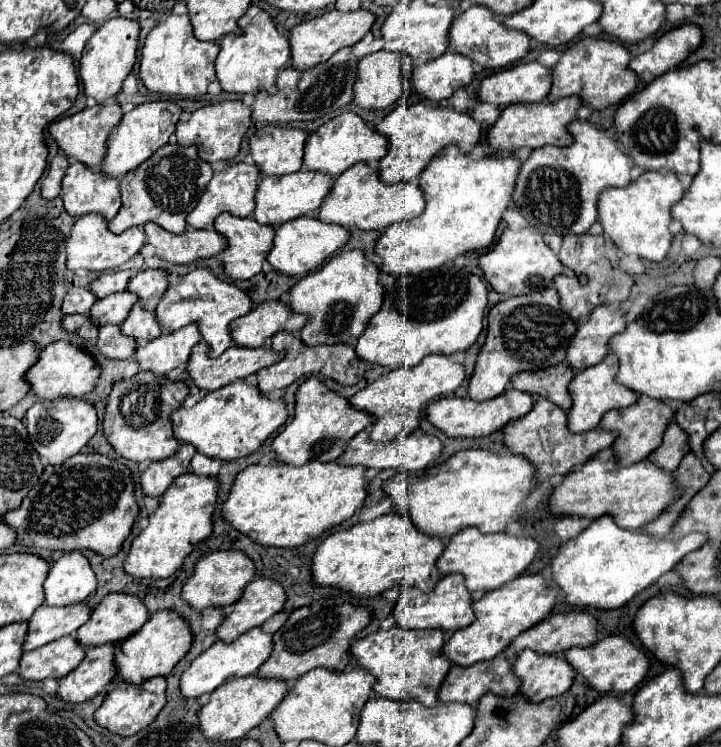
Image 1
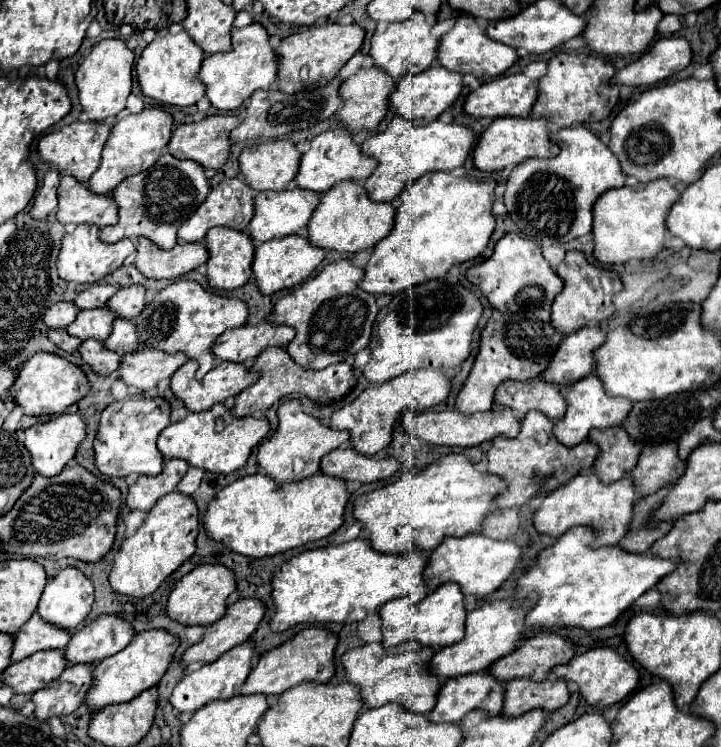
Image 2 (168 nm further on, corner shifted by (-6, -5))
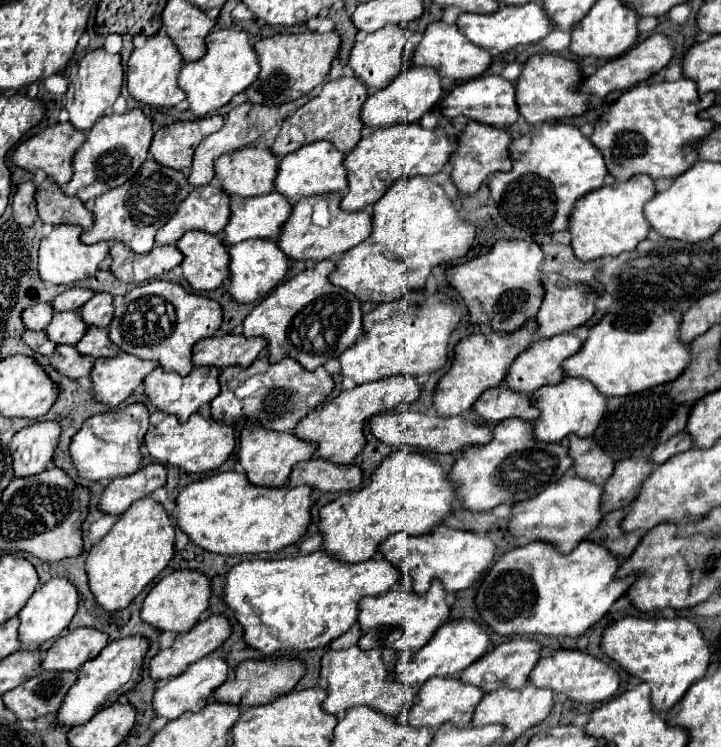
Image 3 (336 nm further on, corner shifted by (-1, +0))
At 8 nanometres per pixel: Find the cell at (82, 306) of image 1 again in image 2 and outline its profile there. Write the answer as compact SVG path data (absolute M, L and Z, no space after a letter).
M57 302L45 312L43 320L49 328L67 328L75 320L77 312L79 310L73 302Z

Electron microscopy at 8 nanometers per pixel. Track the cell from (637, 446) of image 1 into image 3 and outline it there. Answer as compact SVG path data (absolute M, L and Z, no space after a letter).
M568 437L568 455L572 455L572 469L580 479L588 479L590 483L604 485L612 471L614 461L602 451L602 447L592 437Z

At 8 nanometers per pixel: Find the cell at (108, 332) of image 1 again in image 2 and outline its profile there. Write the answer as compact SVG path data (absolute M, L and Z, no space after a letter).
M85 340L79 348L81 358L97 372L97 374L111 374L117 370L117 364L121 364L121 356L115 352L109 352L101 340Z

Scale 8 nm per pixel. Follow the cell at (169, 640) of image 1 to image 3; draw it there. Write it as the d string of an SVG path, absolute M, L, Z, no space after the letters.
M128 637L108 643L98 657L86 661L78 669L76 683L68 689L64 703L60 705L60 713L56 715L56 723L60 727L76 727L92 719L98 709L104 709L120 699L128 689L132 689L142 679L142 659L148 651L148 641L144 637Z

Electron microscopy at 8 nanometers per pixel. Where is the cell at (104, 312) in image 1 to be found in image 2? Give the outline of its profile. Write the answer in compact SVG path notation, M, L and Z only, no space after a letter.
M95 308L95 310L81 310L67 332L81 338L81 340L105 340L109 336L109 328L113 328L113 320L117 314L111 308Z

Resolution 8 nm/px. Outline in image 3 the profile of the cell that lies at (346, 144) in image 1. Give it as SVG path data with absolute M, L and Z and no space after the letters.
M316 141L310 145L300 147L292 155L286 155L280 165L274 179L274 191L288 199L302 199L312 195L324 195L324 193L344 193L346 191L346 171L342 163L344 155L332 147L328 141Z

